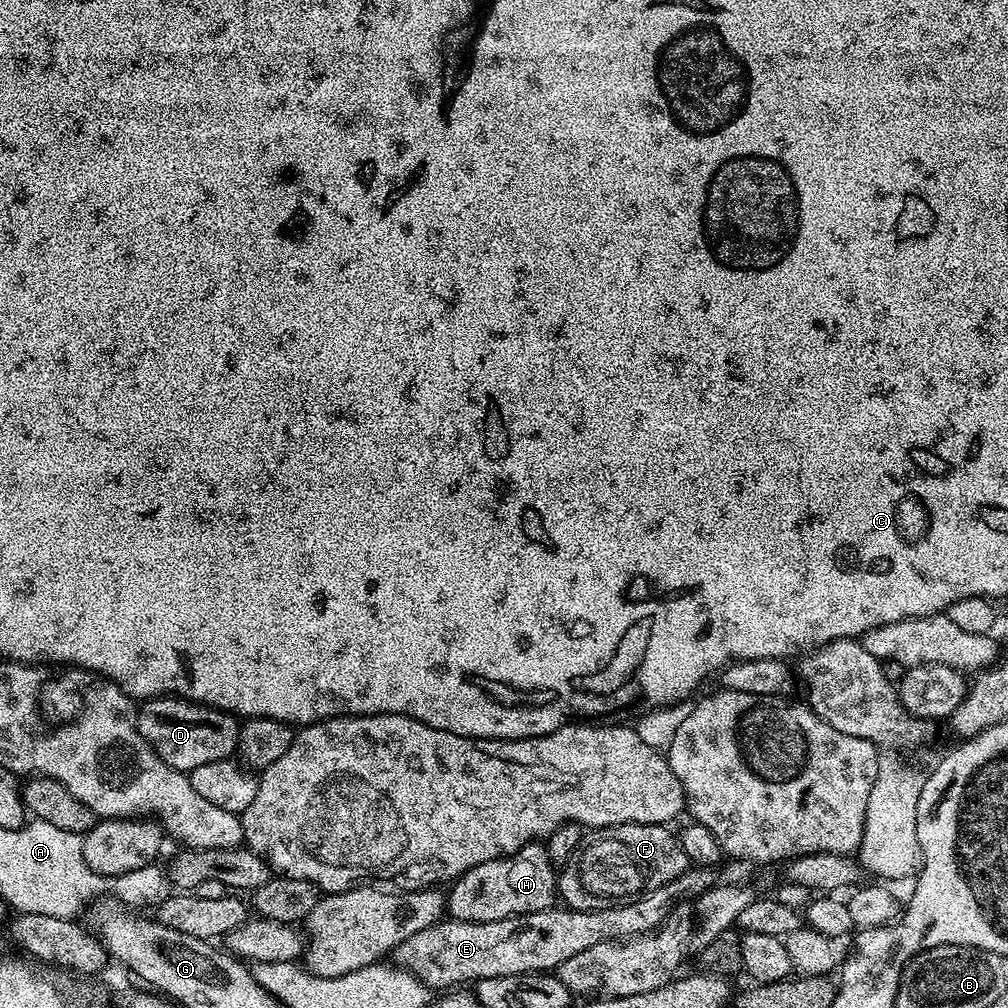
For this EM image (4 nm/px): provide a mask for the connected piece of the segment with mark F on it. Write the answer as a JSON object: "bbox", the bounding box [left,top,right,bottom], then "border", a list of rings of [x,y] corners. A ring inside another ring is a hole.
{"bbox":[559,824,690,912],"border":[[[619,824],[589,831],[559,869],[559,899],[575,911],[589,912],[666,886],[690,867],[688,855],[672,830],[663,824]]]}

